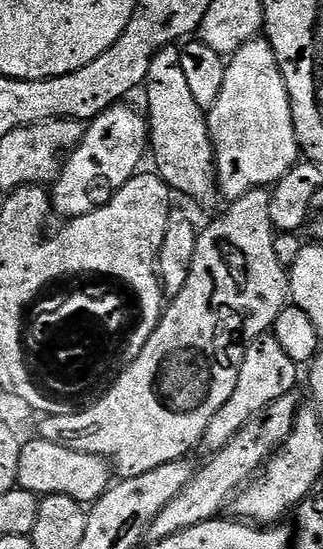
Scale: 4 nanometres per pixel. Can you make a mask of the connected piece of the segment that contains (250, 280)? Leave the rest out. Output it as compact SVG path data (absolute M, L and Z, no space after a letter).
M250 189L245 195L241 195L236 201L230 202L227 210L220 215L216 221L211 221L207 226L198 230L199 238L197 247L193 251L193 263L189 267L189 279L185 279L185 287L173 298L170 298L169 304L164 308L163 316L157 323L156 330L141 349L132 362L125 365L124 373L116 379L111 385L111 390L100 399L96 405L91 405L88 409L83 409L79 414L75 411L68 411L65 416L53 415L52 417L43 417L40 420L38 436L49 443L57 443L69 447L73 451L85 451L89 455L106 457L108 462L117 470L120 478L136 477L145 475L145 471L153 471L153 467L161 467L165 463L184 460L188 456L187 452L196 444L202 442L203 434L209 427L209 419L229 403L229 395L233 395L233 387L237 387L237 375L241 363L245 359L247 345L257 339L257 335L268 332L274 326L277 315L289 304L291 296L291 278L289 276L288 266L277 259L277 249L275 247L275 238L277 236L273 223L269 219L269 199L270 192L267 189Z

